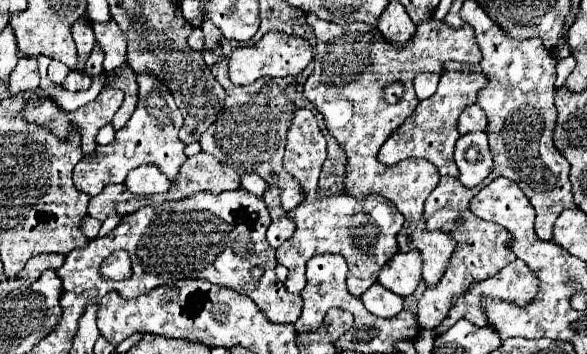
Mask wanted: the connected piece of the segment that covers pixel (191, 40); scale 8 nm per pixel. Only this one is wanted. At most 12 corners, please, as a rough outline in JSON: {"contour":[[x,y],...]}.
{"contour":[[194,27],[188,37],[190,49],[204,51],[204,35],[200,27]]}

